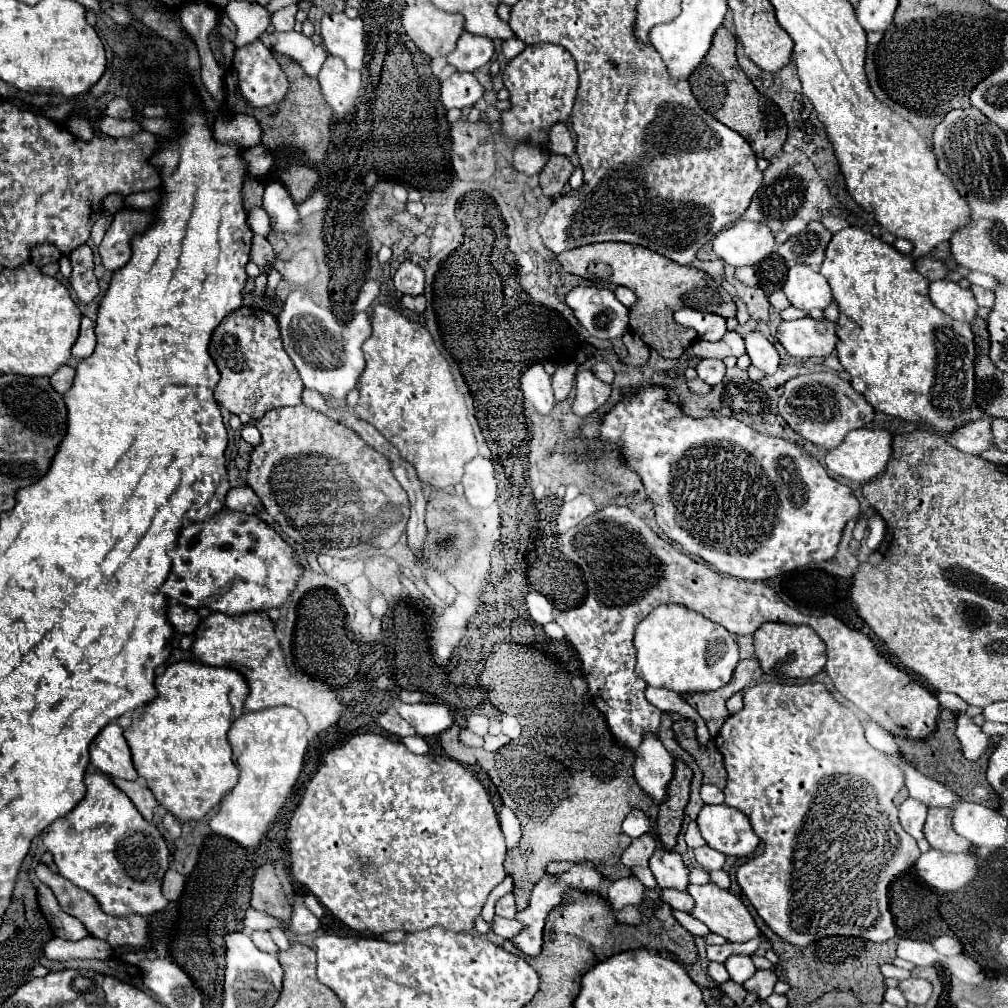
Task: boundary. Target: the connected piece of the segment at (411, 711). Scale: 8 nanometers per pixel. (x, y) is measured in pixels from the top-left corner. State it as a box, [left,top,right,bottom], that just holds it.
[398,704,452,736]

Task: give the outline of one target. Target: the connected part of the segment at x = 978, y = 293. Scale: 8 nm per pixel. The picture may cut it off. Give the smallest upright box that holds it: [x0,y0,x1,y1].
[970,286,994,308]

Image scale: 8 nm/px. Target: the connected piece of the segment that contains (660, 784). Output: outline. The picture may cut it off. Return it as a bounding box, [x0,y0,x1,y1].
[634,734,674,802]

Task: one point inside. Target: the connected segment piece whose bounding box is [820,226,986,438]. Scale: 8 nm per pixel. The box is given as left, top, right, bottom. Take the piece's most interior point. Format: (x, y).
(910, 361)

